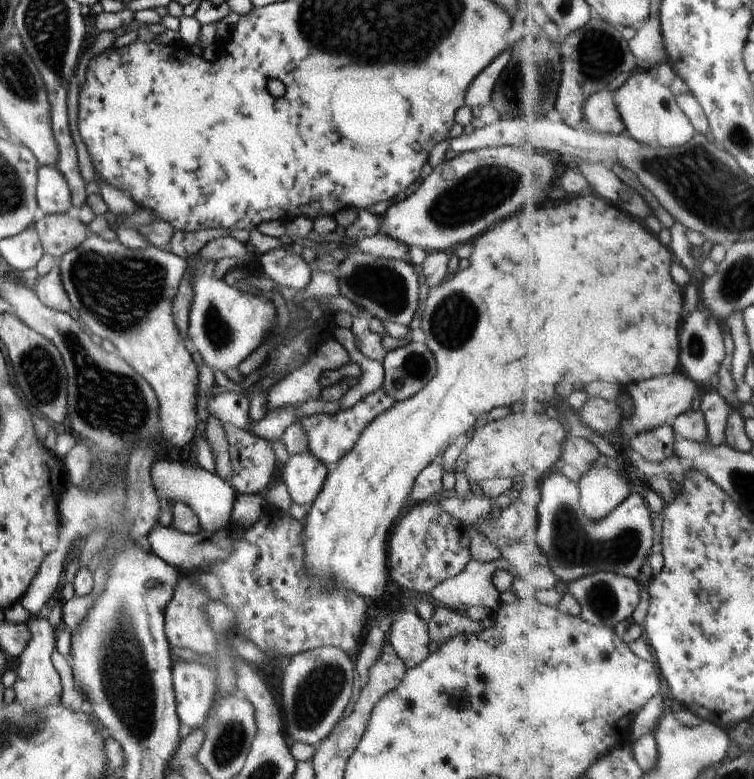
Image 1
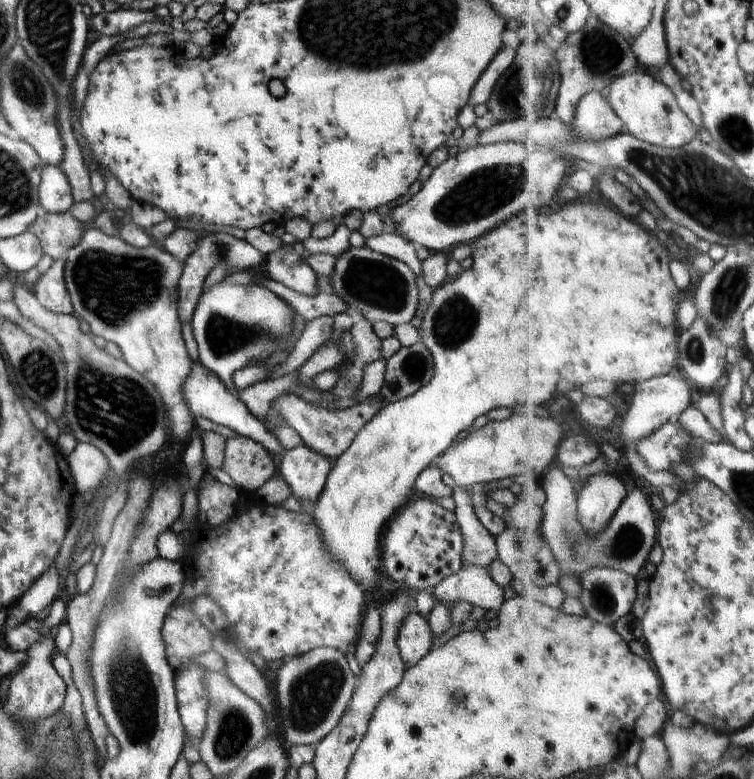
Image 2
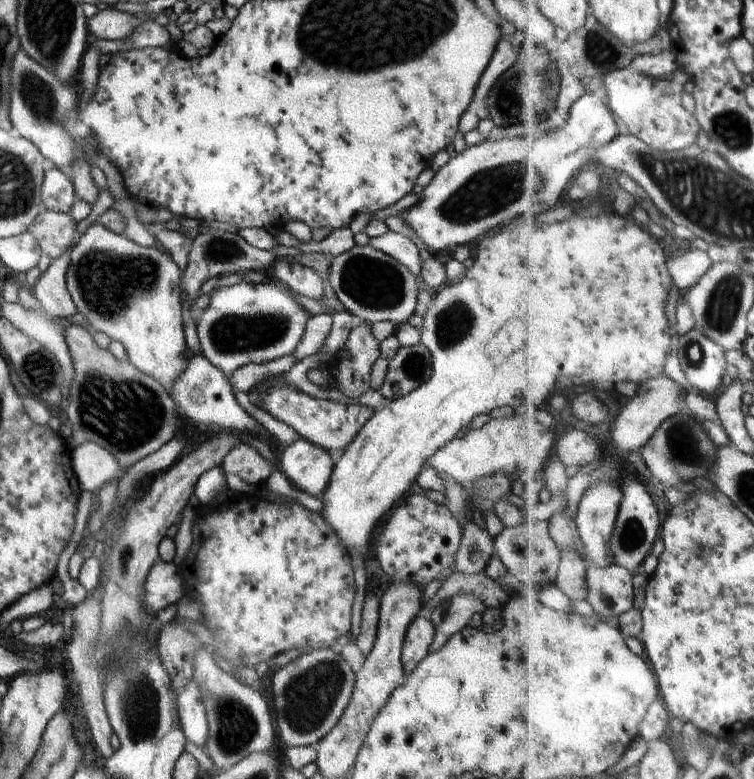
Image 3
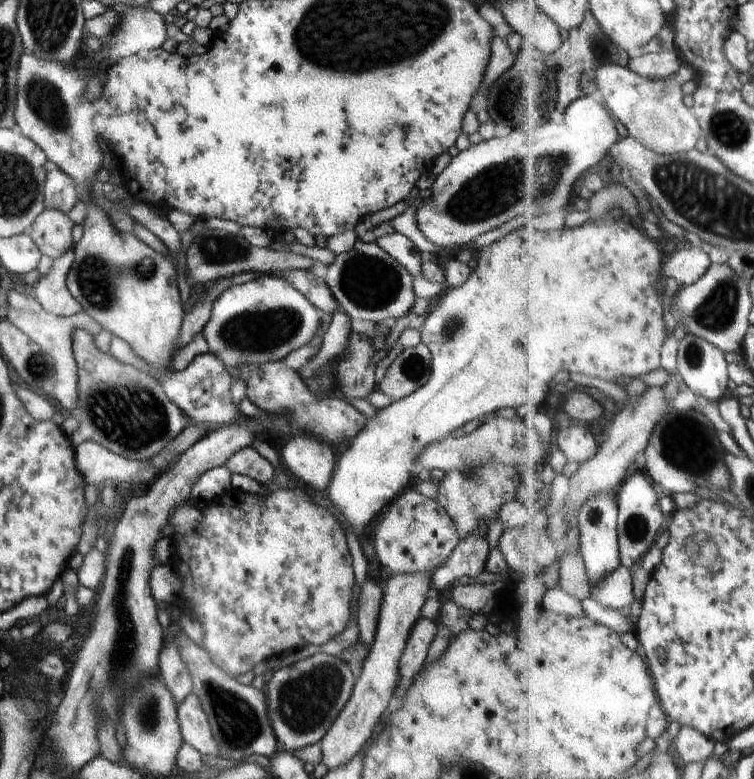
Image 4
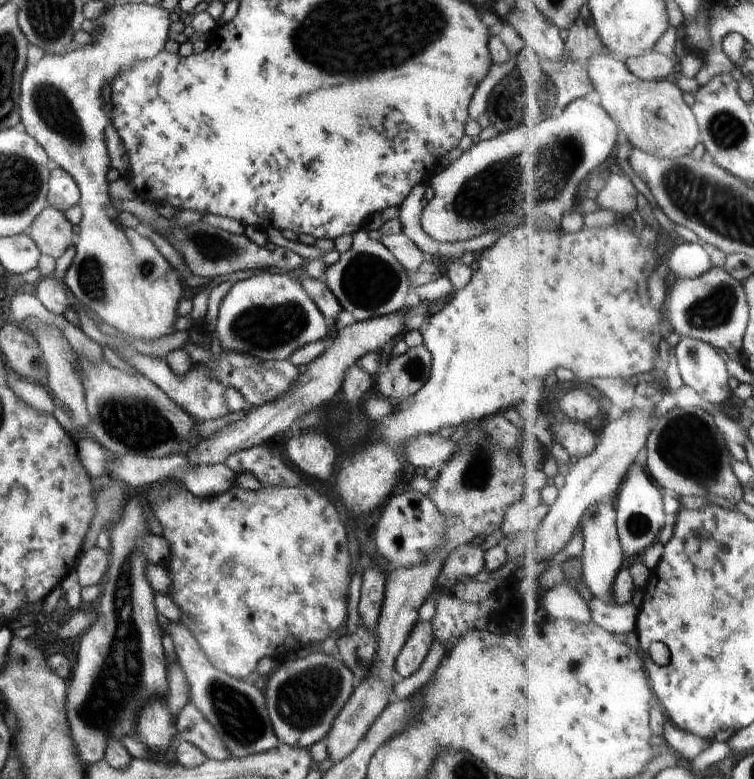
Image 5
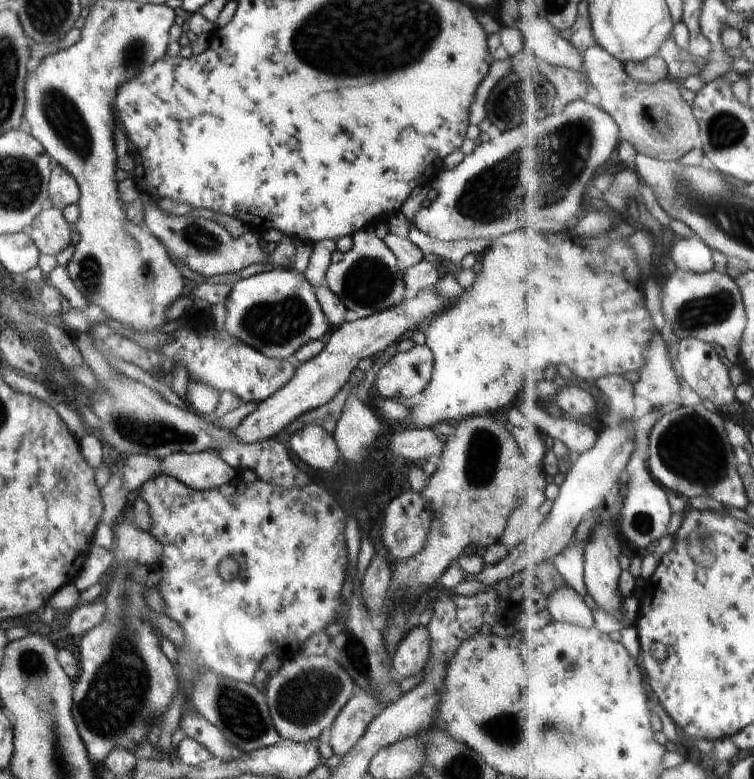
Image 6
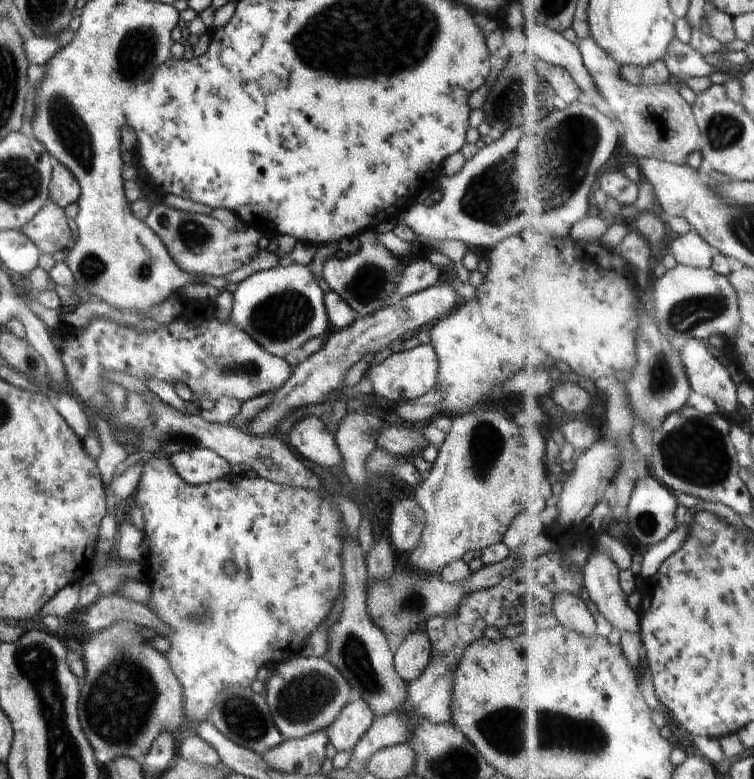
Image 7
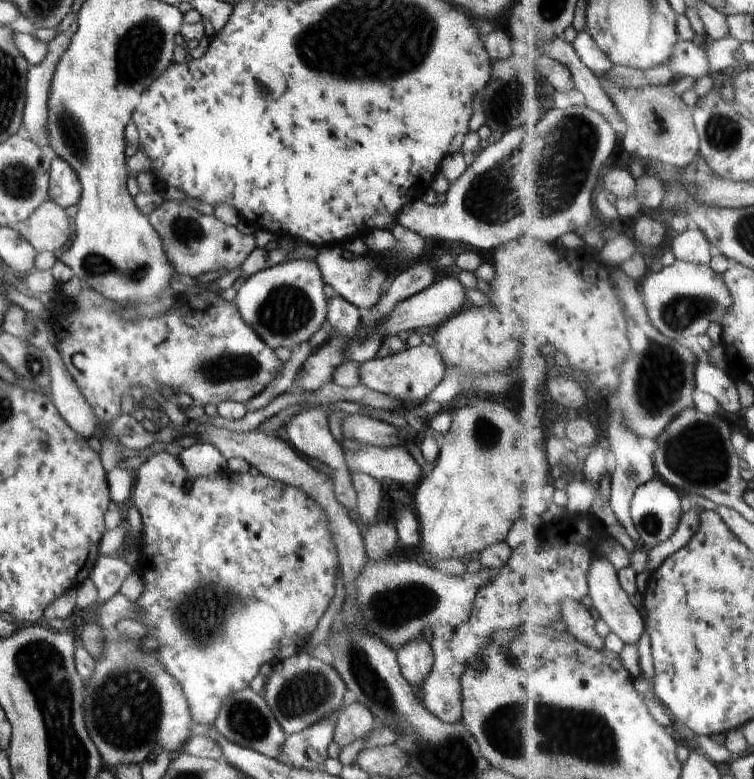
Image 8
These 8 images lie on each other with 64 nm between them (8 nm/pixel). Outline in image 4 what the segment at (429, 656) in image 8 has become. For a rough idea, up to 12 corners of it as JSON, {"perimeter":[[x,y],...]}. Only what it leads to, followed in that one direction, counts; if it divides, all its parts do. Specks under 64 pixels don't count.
{"perimeter":[[436,620],[412,626],[402,656],[400,677],[412,681],[424,667],[437,634]]}

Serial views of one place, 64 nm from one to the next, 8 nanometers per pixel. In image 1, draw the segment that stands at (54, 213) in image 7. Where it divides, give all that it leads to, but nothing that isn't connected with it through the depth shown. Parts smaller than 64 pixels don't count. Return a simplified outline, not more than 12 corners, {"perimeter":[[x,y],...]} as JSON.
{"perimeter":[[74,212],[45,215],[32,227],[56,259],[89,235]]}

